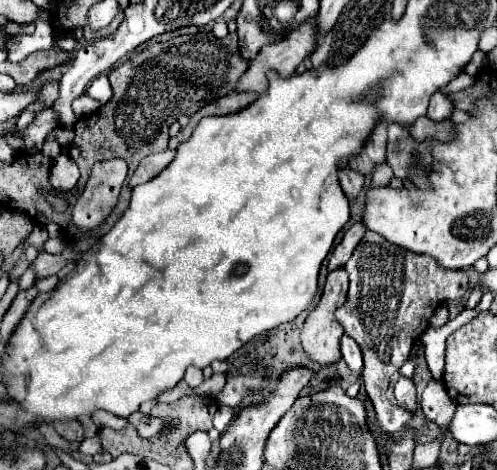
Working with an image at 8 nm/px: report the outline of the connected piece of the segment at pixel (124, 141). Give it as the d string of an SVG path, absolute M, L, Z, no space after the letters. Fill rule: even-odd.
M198 31L194 35L178 35L170 41L150 45L144 51L134 53L122 65L114 67L108 73L114 89L112 99L96 113L92 113L92 119L80 119L74 123L76 137L70 143L68 155L76 161L82 173L76 189L82 191L90 169L102 159L122 157L132 173L144 157L166 151L170 139L168 127L180 115L192 115L198 111L192 115L192 123L176 139L188 135L190 129L196 127L196 123L206 115L230 115L246 109L258 99L258 95L232 93L232 85L236 85L236 79L240 79L244 67L248 67L248 63L238 55L236 33L228 33L224 39L214 39L206 31ZM160 69L164 71L160 73Z

